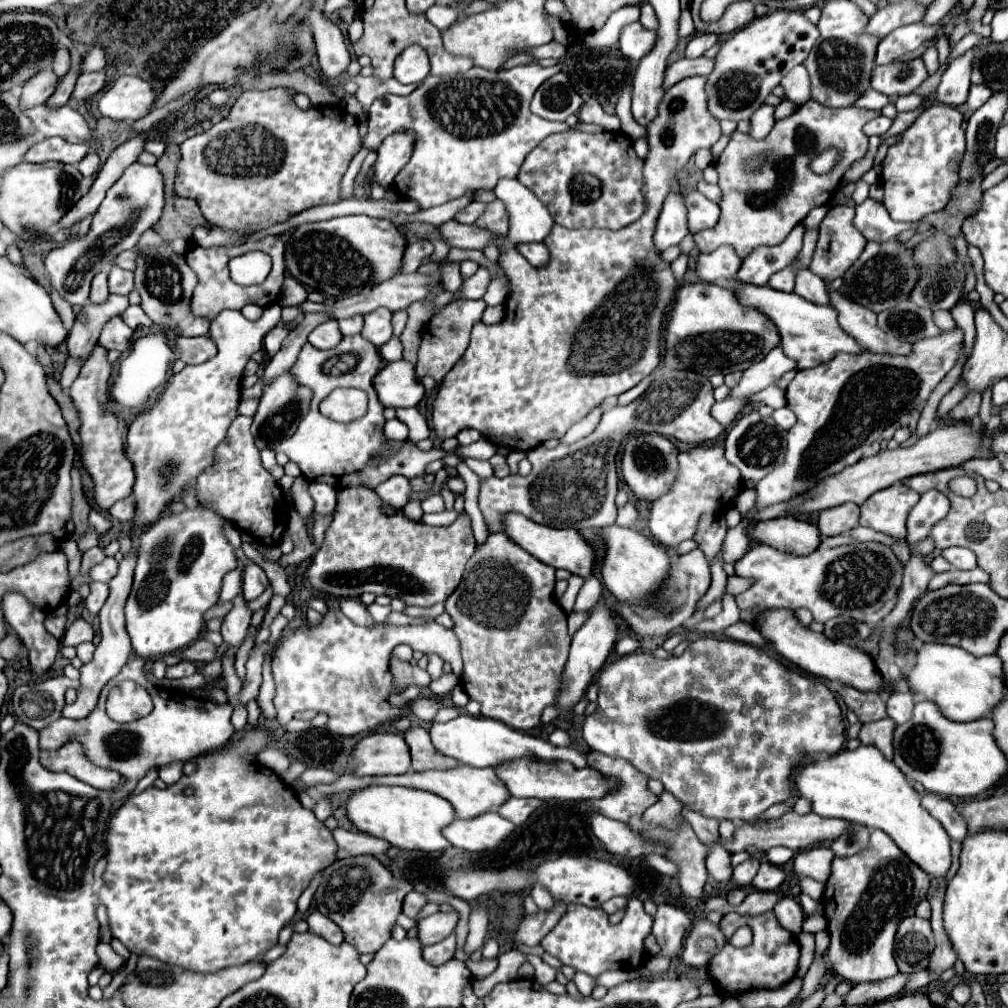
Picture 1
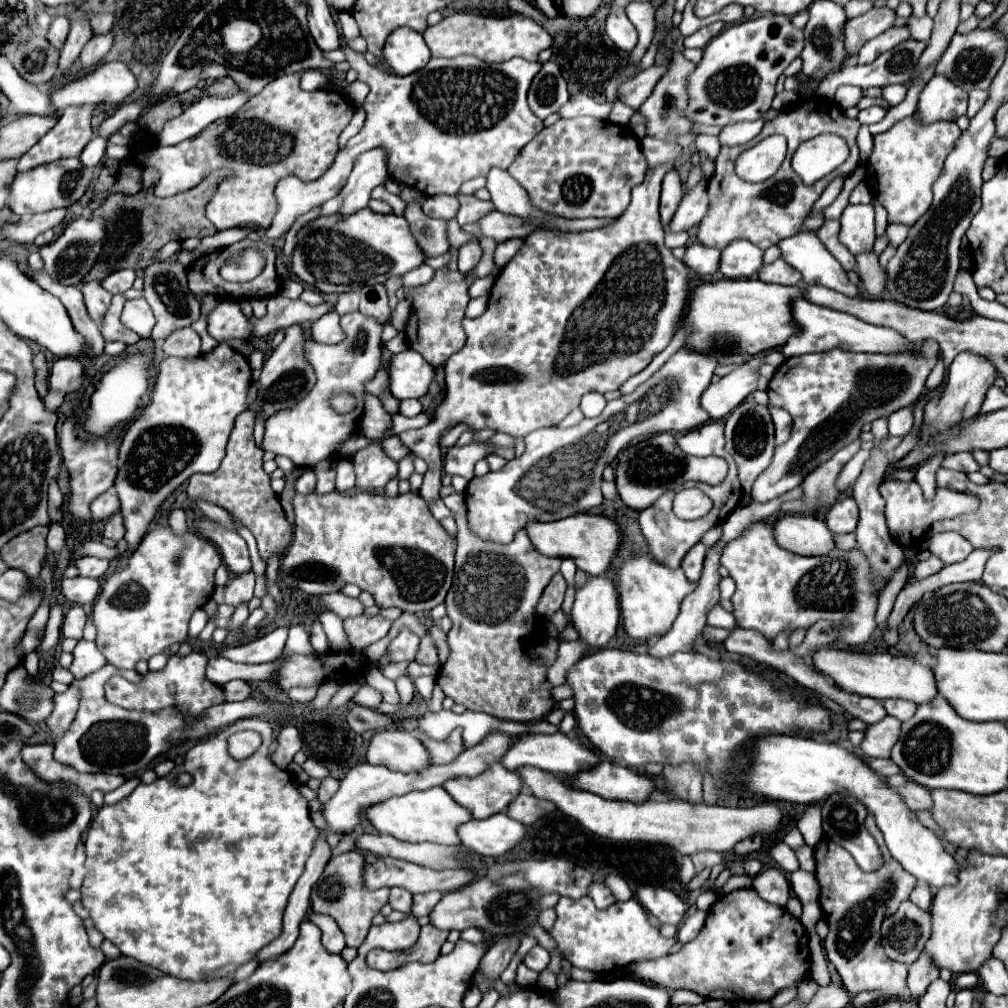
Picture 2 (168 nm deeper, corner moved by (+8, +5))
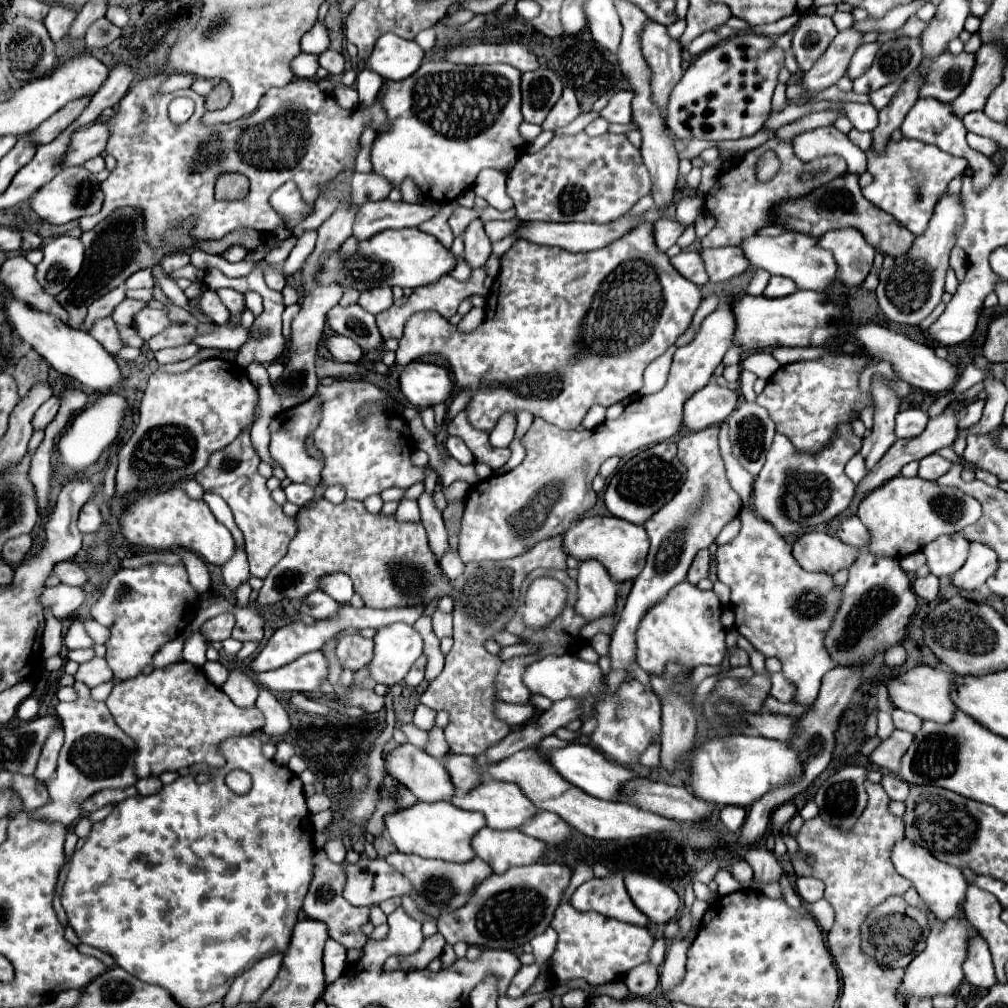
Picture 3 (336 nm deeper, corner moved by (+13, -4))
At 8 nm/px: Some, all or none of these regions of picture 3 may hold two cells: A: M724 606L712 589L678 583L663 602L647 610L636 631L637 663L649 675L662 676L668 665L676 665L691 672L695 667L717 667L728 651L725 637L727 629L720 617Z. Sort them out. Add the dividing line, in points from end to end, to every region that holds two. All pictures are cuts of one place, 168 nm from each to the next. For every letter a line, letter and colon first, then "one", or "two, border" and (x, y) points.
A: one

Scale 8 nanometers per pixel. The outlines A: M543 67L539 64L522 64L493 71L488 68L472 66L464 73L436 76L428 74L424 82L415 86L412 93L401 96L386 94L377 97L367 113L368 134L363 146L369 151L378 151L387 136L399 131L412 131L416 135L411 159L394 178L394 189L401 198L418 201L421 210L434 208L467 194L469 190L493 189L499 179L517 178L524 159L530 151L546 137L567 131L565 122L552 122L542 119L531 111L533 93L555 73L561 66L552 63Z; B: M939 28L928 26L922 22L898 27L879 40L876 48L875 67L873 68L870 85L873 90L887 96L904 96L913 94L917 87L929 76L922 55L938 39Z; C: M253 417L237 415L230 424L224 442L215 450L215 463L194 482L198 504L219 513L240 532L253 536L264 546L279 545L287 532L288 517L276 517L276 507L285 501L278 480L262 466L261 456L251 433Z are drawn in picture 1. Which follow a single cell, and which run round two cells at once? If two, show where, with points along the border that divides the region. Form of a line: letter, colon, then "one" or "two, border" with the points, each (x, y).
A: one
B: two, border (921, 56), (906, 61), (894, 60), (875, 66)
C: one

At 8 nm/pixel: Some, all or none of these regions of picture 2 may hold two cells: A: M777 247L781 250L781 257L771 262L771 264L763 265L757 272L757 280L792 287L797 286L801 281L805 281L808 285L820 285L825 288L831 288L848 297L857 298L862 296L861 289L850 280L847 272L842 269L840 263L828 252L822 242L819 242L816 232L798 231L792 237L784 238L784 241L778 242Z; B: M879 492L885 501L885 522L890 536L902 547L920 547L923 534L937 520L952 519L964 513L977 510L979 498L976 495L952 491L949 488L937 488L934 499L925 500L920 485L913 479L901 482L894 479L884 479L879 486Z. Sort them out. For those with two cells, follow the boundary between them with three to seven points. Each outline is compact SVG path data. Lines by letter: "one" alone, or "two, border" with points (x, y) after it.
A: two, border (781, 258), (799, 273), (801, 280)
B: one

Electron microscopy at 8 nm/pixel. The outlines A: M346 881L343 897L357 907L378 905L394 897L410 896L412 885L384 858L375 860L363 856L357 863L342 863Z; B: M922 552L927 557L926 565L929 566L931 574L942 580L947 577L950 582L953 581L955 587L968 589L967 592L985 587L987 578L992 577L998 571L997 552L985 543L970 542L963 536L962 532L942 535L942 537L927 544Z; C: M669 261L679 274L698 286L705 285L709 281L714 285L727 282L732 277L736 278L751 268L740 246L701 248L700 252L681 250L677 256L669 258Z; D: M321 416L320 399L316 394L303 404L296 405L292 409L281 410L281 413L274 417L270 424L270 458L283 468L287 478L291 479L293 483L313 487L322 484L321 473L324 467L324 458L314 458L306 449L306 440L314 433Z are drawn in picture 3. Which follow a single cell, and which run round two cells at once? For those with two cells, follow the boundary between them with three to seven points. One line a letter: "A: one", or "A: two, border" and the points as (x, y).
A: one
B: two, border (971, 542), (963, 564), (950, 579)
C: two, border (700, 252), (704, 269), (710, 280)
D: one

